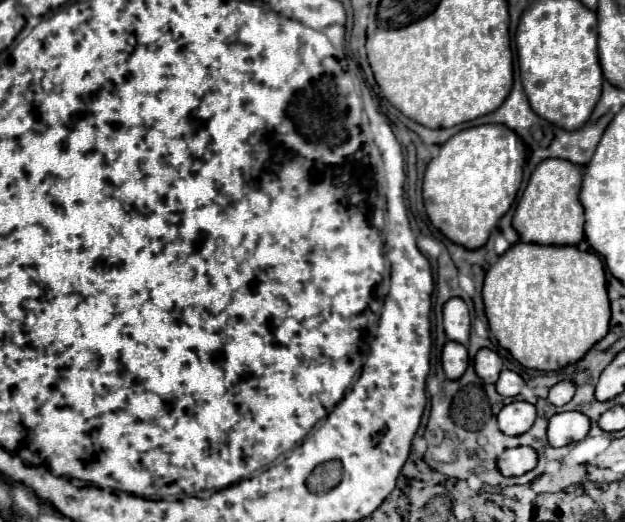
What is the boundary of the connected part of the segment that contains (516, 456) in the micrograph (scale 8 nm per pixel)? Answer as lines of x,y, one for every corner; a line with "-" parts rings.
529,446
505,450
497,458
497,470
507,478
509,476
523,476
525,472
533,470
535,464
537,464
537,454
535,454
535,450
529,450

